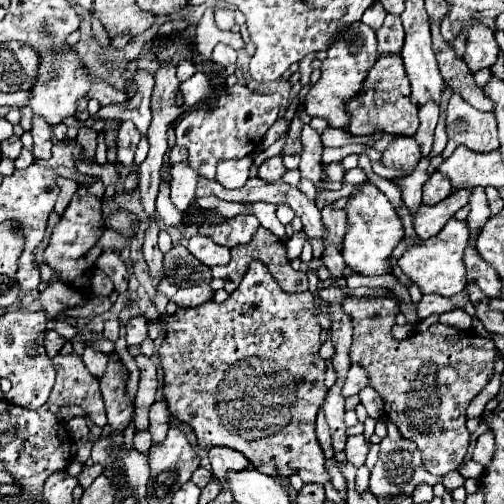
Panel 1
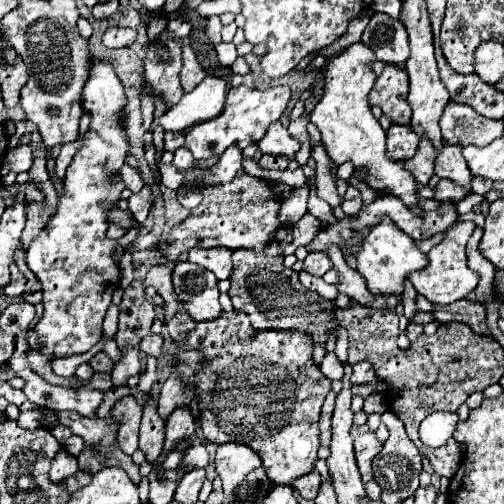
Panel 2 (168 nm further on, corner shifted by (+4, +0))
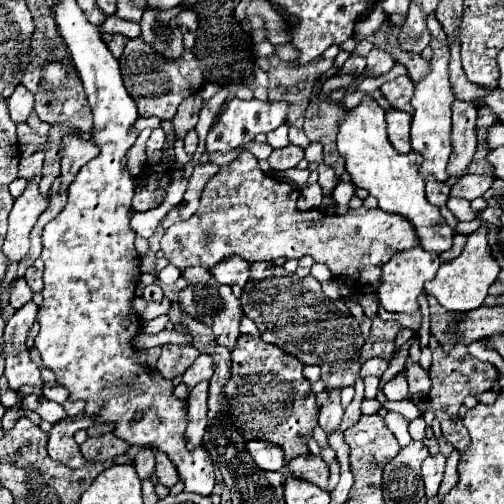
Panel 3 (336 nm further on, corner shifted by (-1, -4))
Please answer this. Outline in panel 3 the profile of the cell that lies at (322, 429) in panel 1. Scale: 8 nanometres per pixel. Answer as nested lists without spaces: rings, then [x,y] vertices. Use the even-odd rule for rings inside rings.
[[[257,261],[249,265],[249,281],[241,293],[241,309],[255,321],[265,343],[281,347],[289,355],[299,357],[305,365],[321,367],[321,379],[327,383],[327,389],[331,389],[331,395],[321,407],[319,425],[327,435],[335,433],[343,417],[339,391],[359,379],[361,363],[357,359],[359,349],[365,343],[359,321],[349,315],[347,305],[341,299],[333,301],[325,297],[321,283],[313,275],[299,279],[295,273],[287,275],[283,267],[271,261]]]

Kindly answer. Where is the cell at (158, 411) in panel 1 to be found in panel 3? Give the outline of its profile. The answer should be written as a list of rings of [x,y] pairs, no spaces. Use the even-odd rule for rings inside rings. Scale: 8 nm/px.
[[[199,355],[197,361],[183,373],[183,385],[187,385],[187,389],[193,389],[197,383],[201,381],[209,381],[213,375],[213,359],[209,355]]]

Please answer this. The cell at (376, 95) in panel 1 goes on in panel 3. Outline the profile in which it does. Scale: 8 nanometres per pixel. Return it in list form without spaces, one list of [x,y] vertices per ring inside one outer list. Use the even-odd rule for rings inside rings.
[[[397,77],[395,81],[387,81],[385,85],[381,85],[381,93],[393,109],[413,115],[413,107],[411,107],[413,81],[409,77]]]

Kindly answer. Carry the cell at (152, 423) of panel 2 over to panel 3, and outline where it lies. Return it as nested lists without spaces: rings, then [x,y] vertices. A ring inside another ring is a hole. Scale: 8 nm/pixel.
[[[153,449],[153,453],[155,453],[155,459],[157,459],[157,463],[155,463],[155,475],[157,475],[161,485],[171,489],[179,481],[177,469],[173,467],[173,461],[167,455],[163,455],[159,449]]]

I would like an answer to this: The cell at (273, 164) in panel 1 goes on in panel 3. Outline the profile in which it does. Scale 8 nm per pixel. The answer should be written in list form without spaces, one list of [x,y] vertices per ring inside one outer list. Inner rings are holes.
[[[287,145],[283,149],[275,149],[269,155],[267,163],[275,171],[285,171],[285,169],[293,169],[301,159],[303,159],[303,149],[301,147],[295,147],[295,145]]]

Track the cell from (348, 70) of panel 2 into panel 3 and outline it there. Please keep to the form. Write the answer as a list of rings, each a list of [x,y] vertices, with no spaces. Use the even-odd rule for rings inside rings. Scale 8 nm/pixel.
[[[365,95],[357,107],[347,109],[345,119],[341,119],[339,123],[337,149],[345,161],[345,171],[351,175],[351,181],[357,187],[367,189],[369,195],[373,195],[379,201],[379,209],[407,217],[417,229],[421,247],[433,253],[451,249],[455,231],[441,217],[439,209],[433,207],[425,197],[425,183],[419,173],[421,155],[417,155],[417,151],[411,151],[409,155],[399,155],[393,149],[393,145],[387,139],[385,111],[373,97]]]

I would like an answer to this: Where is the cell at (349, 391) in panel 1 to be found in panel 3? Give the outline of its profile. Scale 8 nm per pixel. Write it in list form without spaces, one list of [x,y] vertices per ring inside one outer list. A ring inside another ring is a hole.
[[[373,357],[373,359],[369,359],[361,365],[361,377],[369,377],[369,375],[381,377],[385,369],[387,369],[387,361],[383,361],[379,357]]]

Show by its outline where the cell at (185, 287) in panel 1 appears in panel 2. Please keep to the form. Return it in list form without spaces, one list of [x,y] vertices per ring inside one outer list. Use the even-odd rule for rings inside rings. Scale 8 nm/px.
[[[180,261],[174,267],[172,281],[176,295],[194,321],[214,321],[222,315],[218,279],[212,271],[192,265],[190,261]]]

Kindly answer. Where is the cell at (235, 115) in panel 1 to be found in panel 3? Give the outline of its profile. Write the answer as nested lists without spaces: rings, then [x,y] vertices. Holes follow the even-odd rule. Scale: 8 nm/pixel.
[[[237,97],[231,99],[227,103],[227,111],[223,111],[215,119],[215,123],[207,135],[207,143],[205,143],[207,153],[209,155],[215,151],[217,153],[229,153],[229,151],[253,141],[255,135],[259,135],[259,133],[267,135],[269,131],[277,129],[281,123],[287,121],[287,111],[289,111],[289,101],[259,101],[259,99],[241,101]]]

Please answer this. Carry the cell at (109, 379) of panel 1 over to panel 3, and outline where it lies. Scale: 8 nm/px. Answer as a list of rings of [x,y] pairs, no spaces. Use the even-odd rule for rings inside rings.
[[[143,447],[141,453],[137,453],[135,459],[133,459],[133,467],[137,469],[137,475],[141,479],[151,477],[153,475],[153,467],[155,467],[155,455],[153,455],[153,451],[147,449],[147,447]]]

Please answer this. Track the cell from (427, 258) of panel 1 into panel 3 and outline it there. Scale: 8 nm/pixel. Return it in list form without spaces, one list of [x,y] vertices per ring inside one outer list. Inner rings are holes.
[[[481,225],[477,231],[467,235],[467,243],[459,257],[441,263],[435,279],[425,283],[425,293],[433,295],[439,301],[439,305],[445,307],[447,311],[471,311],[471,309],[477,309],[483,305],[489,285],[497,279],[499,271],[501,269],[489,251],[487,227]]]

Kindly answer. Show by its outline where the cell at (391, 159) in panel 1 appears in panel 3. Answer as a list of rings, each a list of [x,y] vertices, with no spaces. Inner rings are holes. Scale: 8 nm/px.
[[[391,109],[387,113],[387,135],[391,145],[395,147],[397,153],[409,153],[411,151],[411,139],[409,139],[409,125],[411,125],[411,115],[405,111]]]

